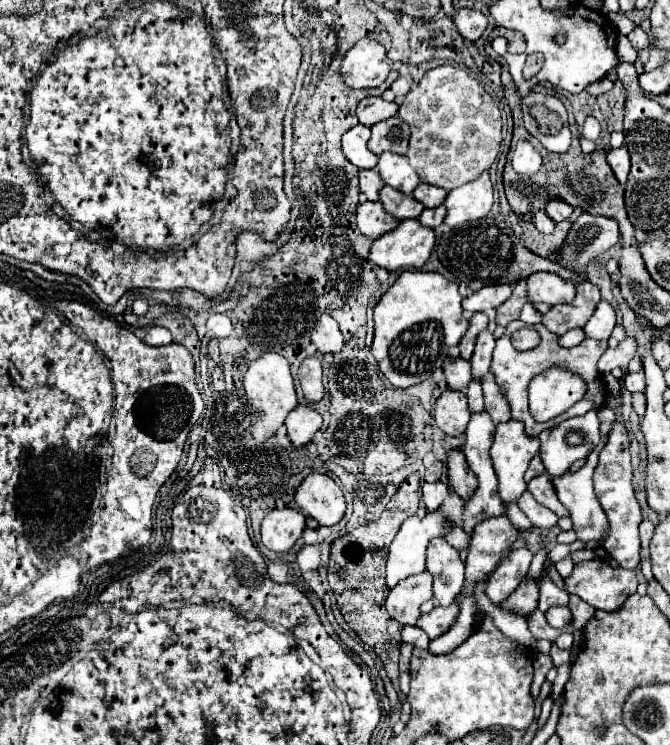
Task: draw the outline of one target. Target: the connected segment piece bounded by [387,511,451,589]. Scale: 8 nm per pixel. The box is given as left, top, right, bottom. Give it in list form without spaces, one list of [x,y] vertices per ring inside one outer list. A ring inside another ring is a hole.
[[[433,511],[433,513],[427,513],[423,517],[409,517],[399,533],[395,535],[391,547],[389,547],[387,555],[387,587],[393,589],[401,579],[407,579],[409,575],[415,575],[415,573],[421,573],[425,569],[425,549],[429,545],[429,541],[433,537],[445,537],[447,535],[447,529],[451,527],[451,521],[447,519],[447,515],[443,511]]]

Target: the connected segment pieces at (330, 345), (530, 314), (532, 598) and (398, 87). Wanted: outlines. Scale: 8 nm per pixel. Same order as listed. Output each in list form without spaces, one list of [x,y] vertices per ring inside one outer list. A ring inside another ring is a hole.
[[[323,315],[317,327],[311,333],[311,341],[319,353],[337,353],[343,347],[343,335],[337,327],[337,321],[329,315]]]
[[[527,303],[525,307],[523,307],[523,311],[521,311],[521,317],[519,317],[525,325],[537,325],[537,323],[541,323],[541,313],[531,305],[531,303]]]
[[[523,581],[515,589],[515,593],[507,599],[507,603],[501,605],[501,609],[507,609],[511,613],[527,617],[533,609],[537,609],[537,597],[539,597],[537,583],[535,581]]]
[[[399,75],[399,79],[391,85],[391,89],[393,89],[397,95],[407,95],[407,93],[411,91],[411,85],[413,85],[411,75]]]

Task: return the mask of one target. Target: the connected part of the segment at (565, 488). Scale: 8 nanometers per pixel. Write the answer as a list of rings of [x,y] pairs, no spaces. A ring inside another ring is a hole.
[[[607,406],[601,408],[599,410],[599,419],[601,422],[601,440],[597,447],[591,451],[591,455],[587,457],[587,463],[585,463],[581,469],[577,469],[577,471],[567,471],[567,473],[563,473],[561,477],[553,477],[553,475],[551,475],[551,481],[553,481],[553,485],[555,485],[555,493],[557,493],[559,501],[571,511],[573,531],[577,533],[577,539],[581,539],[581,541],[585,541],[585,543],[587,543],[587,541],[599,541],[599,543],[601,543],[603,533],[605,533],[605,529],[607,529],[605,513],[603,513],[603,509],[601,509],[601,505],[599,505],[599,501],[597,501],[597,497],[595,497],[595,493],[593,493],[593,471],[595,471],[597,467],[599,454],[607,443],[611,425],[615,419],[614,411]]]

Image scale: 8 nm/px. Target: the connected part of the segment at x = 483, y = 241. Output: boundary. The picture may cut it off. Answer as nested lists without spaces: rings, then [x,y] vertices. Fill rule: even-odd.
[[[479,219],[475,223],[465,223],[463,227],[441,227],[437,229],[437,245],[435,253],[439,263],[443,265],[443,273],[447,279],[455,283],[465,283],[473,291],[479,291],[485,285],[495,285],[495,283],[517,283],[523,277],[529,277],[537,271],[551,271],[561,275],[563,279],[569,279],[573,283],[579,283],[583,277],[567,271],[565,267],[559,267],[559,263],[543,259],[535,253],[531,253],[519,237],[515,237],[511,225],[507,223],[497,223],[495,219]]]

